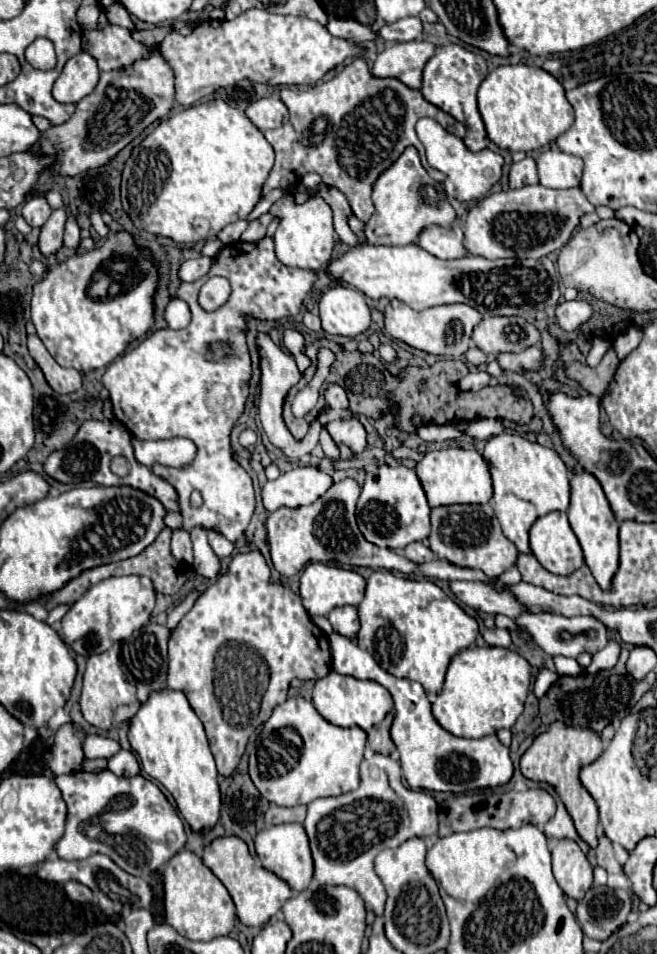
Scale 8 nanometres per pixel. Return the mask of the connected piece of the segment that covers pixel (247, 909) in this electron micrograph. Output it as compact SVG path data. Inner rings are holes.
M217 837L203 849L203 863L219 877L219 881L227 887L229 895L235 901L237 917L243 925L263 927L275 913L283 907L283 903L291 897L289 885L279 879L275 873L261 867L249 853L247 843L239 837Z

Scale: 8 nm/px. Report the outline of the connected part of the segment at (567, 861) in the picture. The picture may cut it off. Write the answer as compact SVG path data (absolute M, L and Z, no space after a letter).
M559 839L551 851L553 875L567 897L581 899L593 883L593 867L573 839Z

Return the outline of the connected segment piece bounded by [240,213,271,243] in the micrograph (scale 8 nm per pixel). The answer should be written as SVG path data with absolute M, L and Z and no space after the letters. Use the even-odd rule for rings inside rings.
M265 213L265 215L257 217L255 221L251 221L251 225L249 225L246 231L241 235L240 241L253 243L259 241L259 239L263 239L269 223L271 223L271 215Z

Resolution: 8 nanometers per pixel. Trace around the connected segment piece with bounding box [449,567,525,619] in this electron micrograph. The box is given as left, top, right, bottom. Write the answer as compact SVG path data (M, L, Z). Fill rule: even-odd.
M511 567L503 575L497 577L497 583L479 583L479 581L449 581L451 593L465 603L483 613L501 613L511 619L521 615L525 607L505 591L507 585L517 585L521 581L521 573L517 567Z

